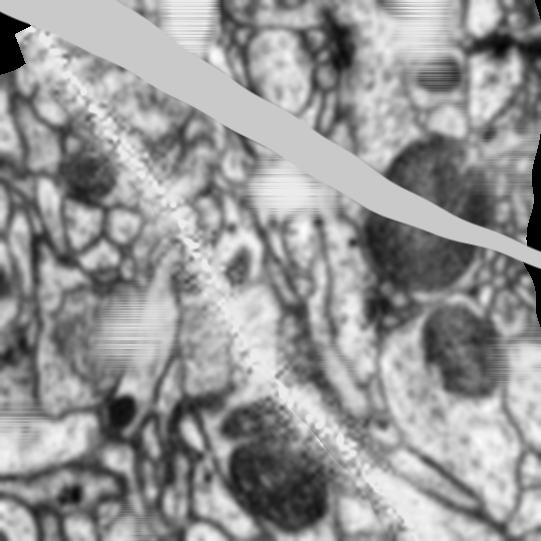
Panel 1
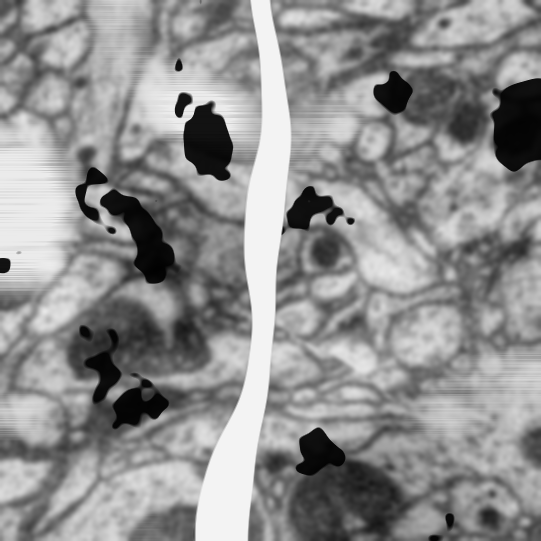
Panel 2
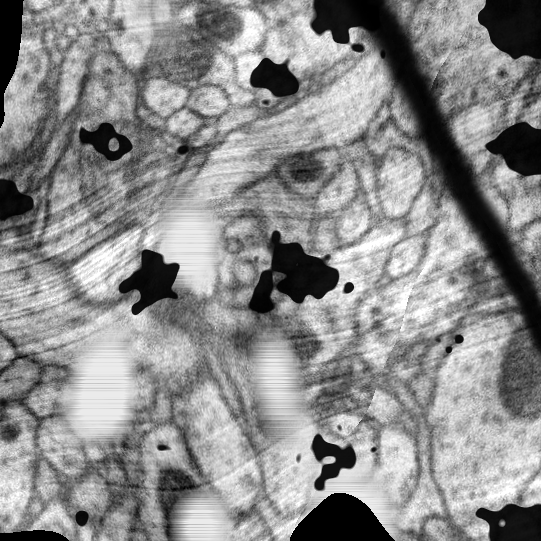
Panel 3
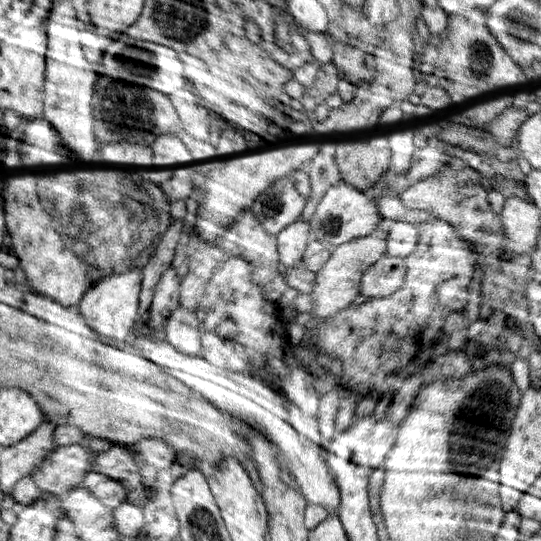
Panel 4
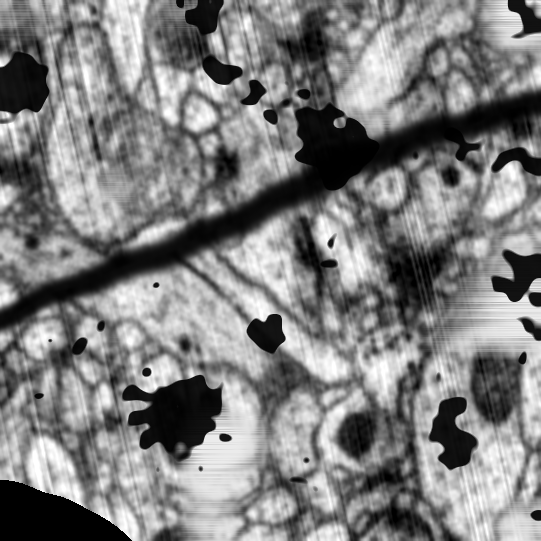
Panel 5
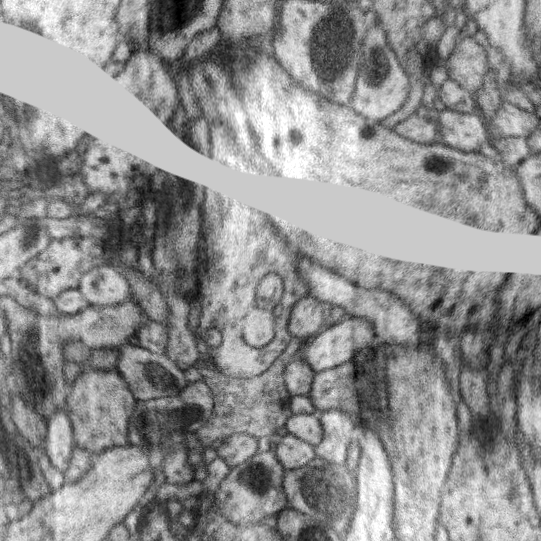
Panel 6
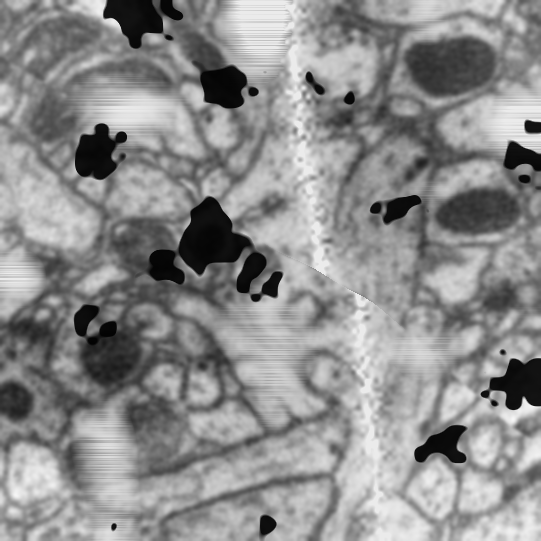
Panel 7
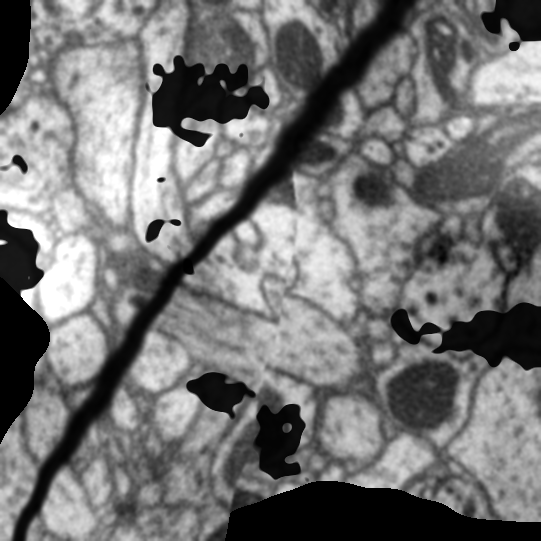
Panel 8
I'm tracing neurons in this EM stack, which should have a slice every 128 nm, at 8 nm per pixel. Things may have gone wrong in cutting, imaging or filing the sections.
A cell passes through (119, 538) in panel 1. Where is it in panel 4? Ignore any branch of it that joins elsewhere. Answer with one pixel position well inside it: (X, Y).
(63, 470)

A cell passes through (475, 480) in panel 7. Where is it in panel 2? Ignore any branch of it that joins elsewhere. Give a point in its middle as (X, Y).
(50, 95)

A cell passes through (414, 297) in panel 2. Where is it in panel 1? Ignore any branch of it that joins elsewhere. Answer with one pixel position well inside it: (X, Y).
(238, 163)

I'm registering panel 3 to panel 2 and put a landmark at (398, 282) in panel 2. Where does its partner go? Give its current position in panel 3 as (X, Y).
(368, 101)

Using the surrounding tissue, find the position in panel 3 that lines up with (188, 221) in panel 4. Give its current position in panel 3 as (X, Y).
(200, 165)

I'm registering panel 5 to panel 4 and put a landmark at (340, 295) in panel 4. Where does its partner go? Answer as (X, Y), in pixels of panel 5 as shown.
(347, 200)

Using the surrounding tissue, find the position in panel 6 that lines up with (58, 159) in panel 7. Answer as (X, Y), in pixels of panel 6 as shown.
(54, 479)

